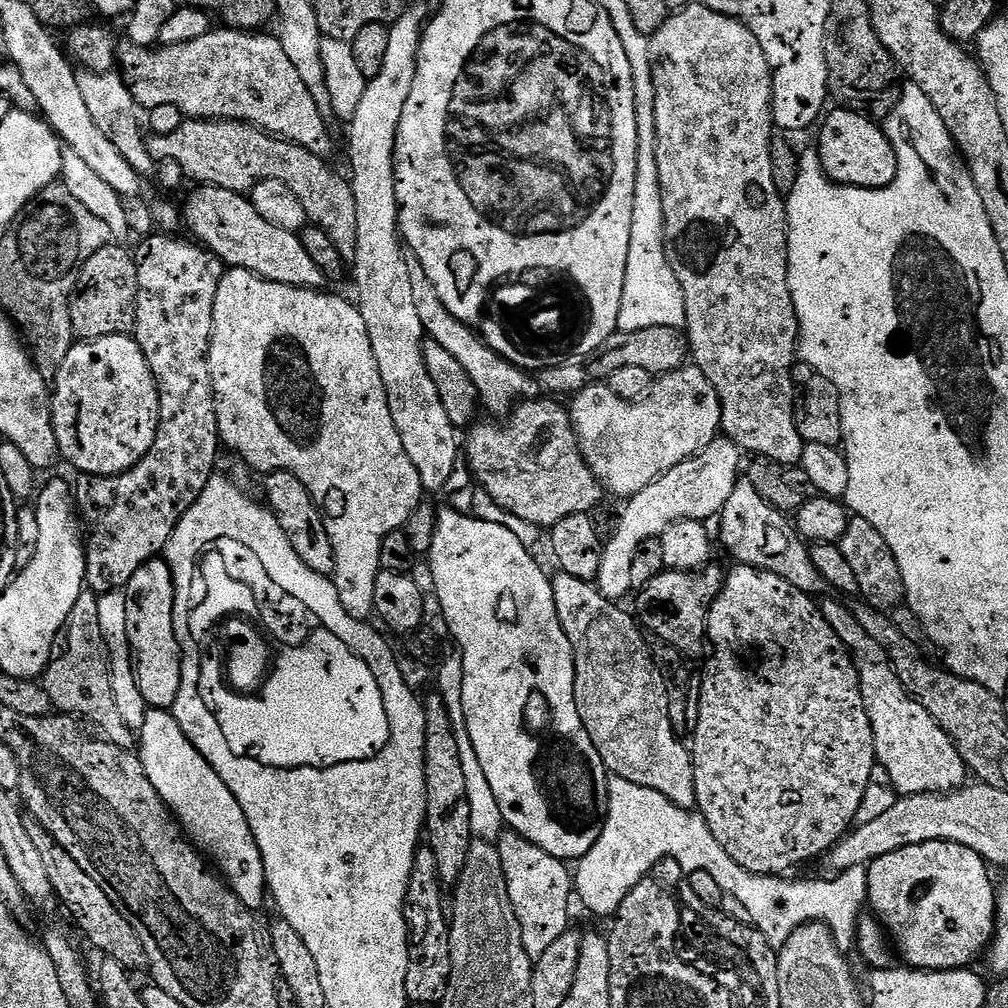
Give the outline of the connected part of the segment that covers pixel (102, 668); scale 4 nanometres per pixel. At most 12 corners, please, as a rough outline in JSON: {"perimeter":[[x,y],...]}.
{"perimeter":[[100,596],[78,598],[64,653],[42,683],[57,713],[89,720],[108,743],[135,749],[114,702],[98,622]]}

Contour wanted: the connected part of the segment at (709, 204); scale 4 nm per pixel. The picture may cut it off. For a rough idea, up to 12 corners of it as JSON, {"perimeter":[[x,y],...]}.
{"perimeter":[[651,33],[664,253],[723,435],[799,465],[772,68]]}

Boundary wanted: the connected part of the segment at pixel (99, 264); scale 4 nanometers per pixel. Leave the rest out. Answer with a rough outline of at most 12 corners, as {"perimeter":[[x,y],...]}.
{"perimeter":[[110,242],[80,269],[77,341],[136,326],[135,255]]}

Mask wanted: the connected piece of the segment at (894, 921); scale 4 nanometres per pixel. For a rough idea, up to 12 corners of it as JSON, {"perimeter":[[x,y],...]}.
{"perimeter":[[961,844],[867,865],[866,900],[909,968],[985,955],[997,885]]}

